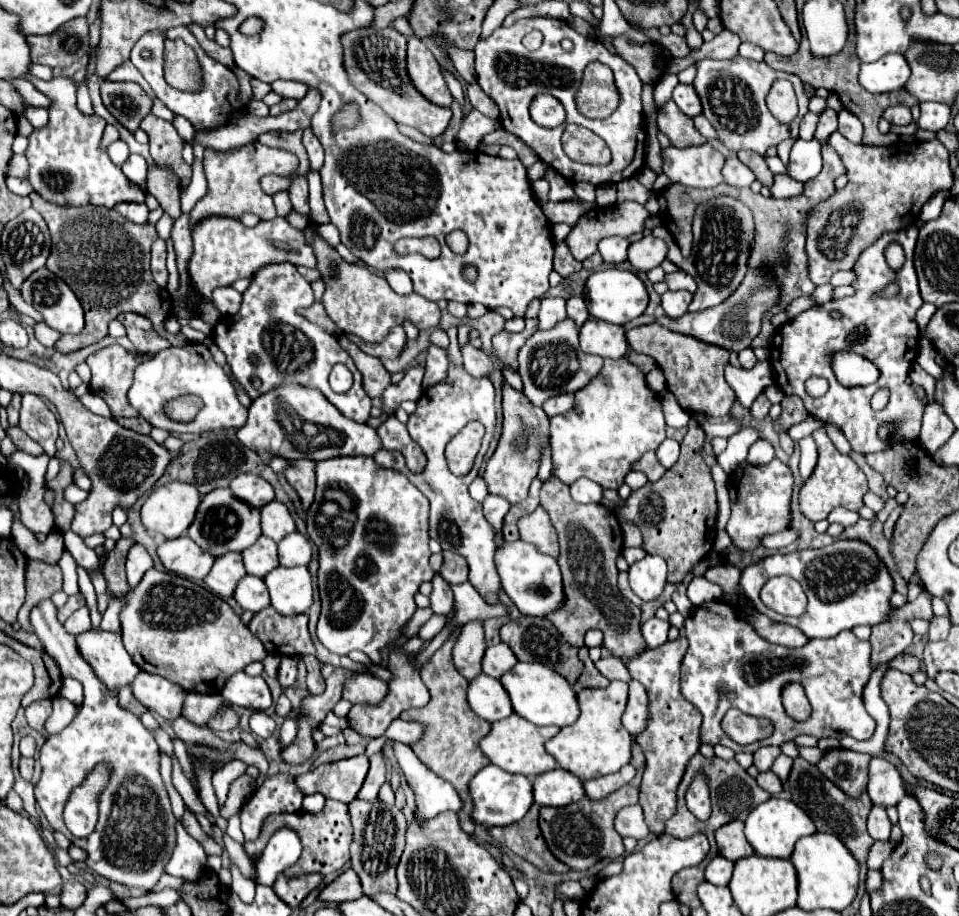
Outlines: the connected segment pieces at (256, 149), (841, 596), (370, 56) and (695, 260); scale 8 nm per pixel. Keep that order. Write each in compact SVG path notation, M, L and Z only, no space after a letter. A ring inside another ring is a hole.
M258 139L242 145L240 149L220 153L214 149L204 151L204 171L208 179L208 195L196 203L196 207L190 211L192 225L200 221L200 217L210 217L210 215L226 215L226 217L240 217L242 213L254 213L260 219L268 221L276 217L276 209L272 203L272 197L268 197L262 187L260 179L268 173L278 173L278 175L290 175L290 171L296 171L296 157L290 153L284 153L280 149L272 149L262 145Z
M838 539L832 545L822 549L802 549L794 553L774 553L758 559L742 571L740 589L746 597L750 597L756 609L778 623L790 623L804 631L808 639L814 637L836 637L840 631L854 629L858 625L878 625L880 621L888 621L892 615L890 597L894 593L894 579L890 577L886 565L876 555L874 547L860 539ZM788 575L796 579L808 595L808 609L800 617L784 617L772 609L768 609L760 601L760 589L772 577Z
M394 27L386 29L358 29L342 37L344 45L344 65L352 83L374 103L378 103L396 123L420 129L428 137L438 137L444 133L452 117L451 109L430 103L410 81L406 73L406 37Z
M714 197L702 201L696 207L692 233L694 233L694 243L692 243L692 255L688 259L680 255L674 241L666 241L666 243L668 243L668 259L676 263L682 271L686 271L690 277L694 277L694 281L698 283L698 291L688 307L688 311L694 313L720 305L726 297L730 297L736 291L736 287L740 285L740 281L748 271L748 259L754 245L756 227L750 209L742 201L734 197Z

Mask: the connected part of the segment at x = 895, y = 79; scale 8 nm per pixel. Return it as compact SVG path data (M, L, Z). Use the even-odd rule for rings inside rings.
M890 53L874 63L862 63L860 85L872 93L888 93L902 89L910 77L910 67L904 55Z

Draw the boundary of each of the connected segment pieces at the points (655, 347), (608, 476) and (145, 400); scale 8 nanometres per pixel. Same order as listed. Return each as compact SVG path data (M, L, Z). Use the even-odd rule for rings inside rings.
M642 325L626 333L630 347L636 353L644 353L656 359L664 369L668 389L676 395L684 411L702 413L706 417L726 417L736 395L724 379L724 363L728 363L728 351L716 345L704 345L688 335L674 333L662 325Z
M628 357L604 359L602 371L576 393L576 407L550 419L552 475L566 485L586 477L604 489L618 489L632 465L666 439L666 427L660 399L646 385L644 373Z
M194 345L170 347L156 353L152 361L138 365L128 399L132 407L136 407L152 427L168 429L170 433L204 433L214 429L238 429L244 425L248 415L248 411L240 405L236 391L228 381L224 369L214 363L210 351L204 345L196 345L196 351ZM184 393L194 393L204 401L204 409L198 413L196 421L176 423L164 417L164 401L170 401Z

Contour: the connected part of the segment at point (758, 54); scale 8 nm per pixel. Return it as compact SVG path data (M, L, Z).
M742 43L738 55L746 57L746 59L754 59L754 61L762 61L764 59L764 51L760 47L752 45L752 43Z

